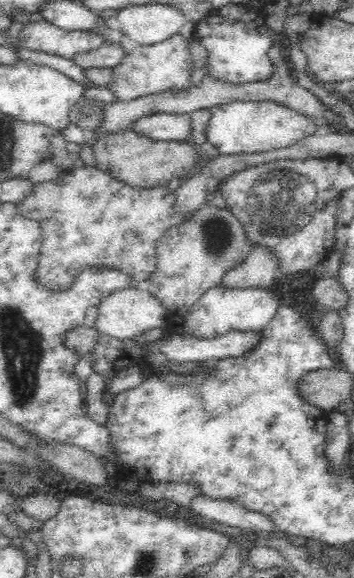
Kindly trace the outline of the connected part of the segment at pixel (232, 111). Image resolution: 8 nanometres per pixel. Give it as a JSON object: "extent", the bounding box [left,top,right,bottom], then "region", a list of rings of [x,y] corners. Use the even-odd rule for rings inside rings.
{"extent":[204,100,316,154],"region":[[[234,100],[207,107],[209,118],[204,126],[206,141],[214,145],[220,154],[256,153],[272,151],[290,145],[294,140],[316,133],[316,119],[304,117],[289,107],[278,105],[274,101]]]}

